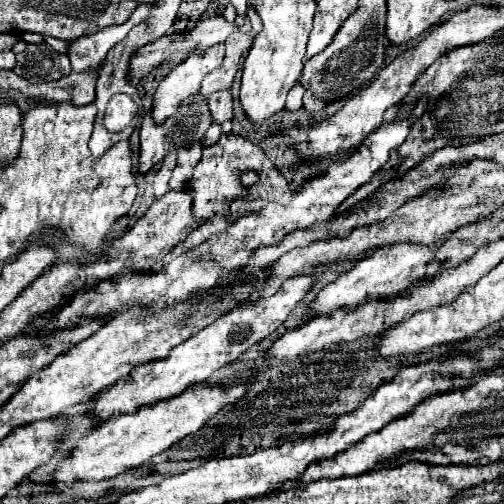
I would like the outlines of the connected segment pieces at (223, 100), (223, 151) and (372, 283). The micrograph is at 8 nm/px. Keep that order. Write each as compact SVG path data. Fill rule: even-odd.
M231 90L213 94L209 98L209 110L211 110L213 124L223 124L225 120L231 120L233 118L233 98L231 98Z
M221 134L221 138L217 140L217 144L203 148L203 158L199 160L199 164L195 166L195 174L193 178L187 182L187 186L193 186L193 212L197 218L203 218L205 224L201 224L195 234L191 234L181 246L179 252L187 252L193 250L195 246L199 246L201 242L205 242L211 236L211 218L215 216L217 210L227 210L233 208L233 214L225 220L225 224L233 224L239 216L251 214L251 212L259 212L265 206L265 196L261 192L261 196L251 196L251 188L243 188L239 182L239 174L243 170L255 170L259 174L259 182L263 182L265 176L265 162L269 162L267 154L261 150L259 144L255 144L251 138L247 136L237 136L237 134ZM237 190L243 190L243 196L237 196Z
M395 244L387 248L375 250L371 256L361 258L351 270L343 272L335 282L323 286L315 300L309 304L311 318L319 316L333 316L337 310L357 310L365 304L365 300L371 296L375 300L397 296L399 292L407 290L411 282L425 276L427 262L433 258L433 250L429 246L421 244Z

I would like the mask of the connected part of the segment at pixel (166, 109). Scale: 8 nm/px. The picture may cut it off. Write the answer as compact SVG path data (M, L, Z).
M215 44L207 54L189 54L187 60L177 64L161 82L153 96L153 112L151 118L155 124L163 124L171 118L181 102L199 94L201 80L215 70L225 58L225 44Z

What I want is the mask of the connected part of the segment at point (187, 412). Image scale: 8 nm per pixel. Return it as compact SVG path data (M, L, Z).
M197 384L181 396L157 402L155 406L143 406L143 410L137 410L135 414L123 414L105 424L99 424L95 430L91 430L93 434L85 436L79 442L71 456L59 462L51 484L57 492L67 492L77 484L97 484L115 478L125 470L139 468L187 434L197 432L219 408L237 402L243 394L245 386L233 386L223 390L217 386Z

